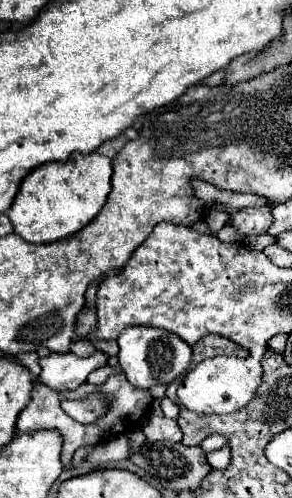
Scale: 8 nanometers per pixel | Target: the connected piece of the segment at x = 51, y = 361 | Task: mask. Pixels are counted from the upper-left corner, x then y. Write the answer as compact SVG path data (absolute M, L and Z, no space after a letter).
M72 351L68 353L50 353L48 357L40 359L42 373L40 383L54 387L56 391L68 391L82 385L94 369L100 369L108 363L108 355L102 351L94 351L90 357L78 357Z

